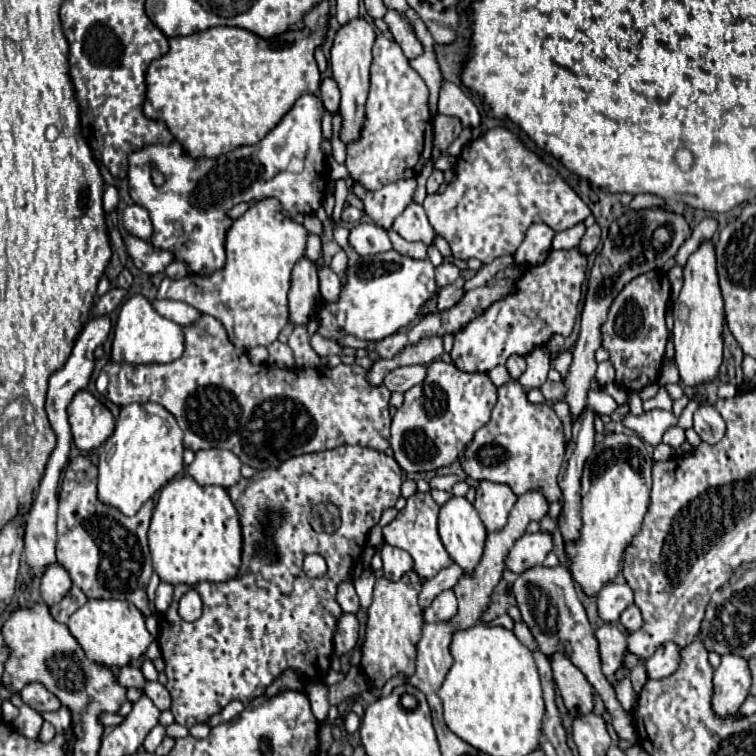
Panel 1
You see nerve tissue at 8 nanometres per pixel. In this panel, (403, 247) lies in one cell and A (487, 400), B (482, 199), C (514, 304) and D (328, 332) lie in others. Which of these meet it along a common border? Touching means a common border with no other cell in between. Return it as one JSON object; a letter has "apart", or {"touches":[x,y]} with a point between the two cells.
{"A":"apart","B":"apart","C":"apart","D":{"touches":[408,256]}}

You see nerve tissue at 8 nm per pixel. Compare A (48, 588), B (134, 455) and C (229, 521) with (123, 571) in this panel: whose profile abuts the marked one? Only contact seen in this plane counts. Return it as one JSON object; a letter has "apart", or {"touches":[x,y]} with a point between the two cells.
{"A":{"touches":[67,570]},"B":{"touches":[111,504]},"C":{"touches":[147,536]}}

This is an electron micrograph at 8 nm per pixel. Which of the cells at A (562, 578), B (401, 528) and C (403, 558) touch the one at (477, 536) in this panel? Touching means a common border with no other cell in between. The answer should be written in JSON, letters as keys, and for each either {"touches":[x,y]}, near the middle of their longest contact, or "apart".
{"A":"apart","B":{"touches":[440,537]},"C":"apart"}

